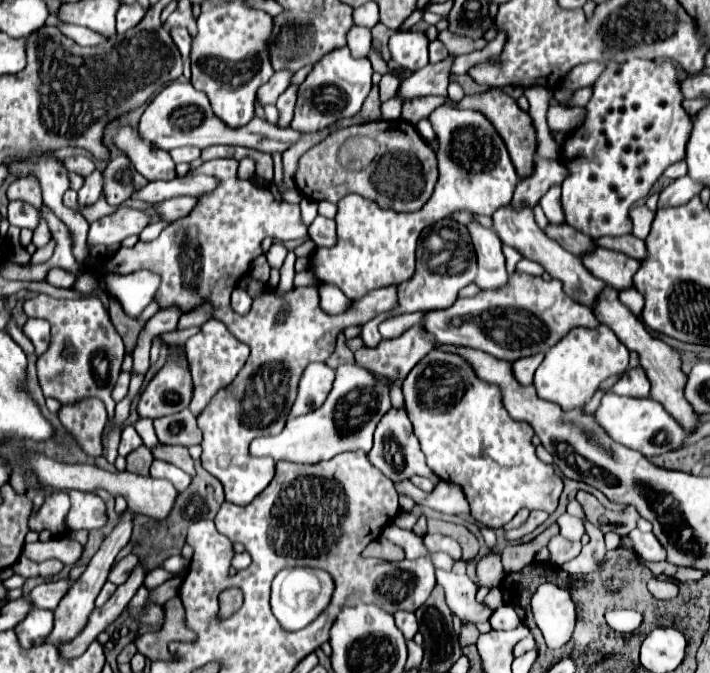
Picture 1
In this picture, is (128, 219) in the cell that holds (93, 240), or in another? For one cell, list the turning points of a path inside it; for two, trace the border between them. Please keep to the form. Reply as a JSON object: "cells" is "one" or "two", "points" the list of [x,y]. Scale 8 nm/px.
{"cells":"one","points":[[110,228]]}

